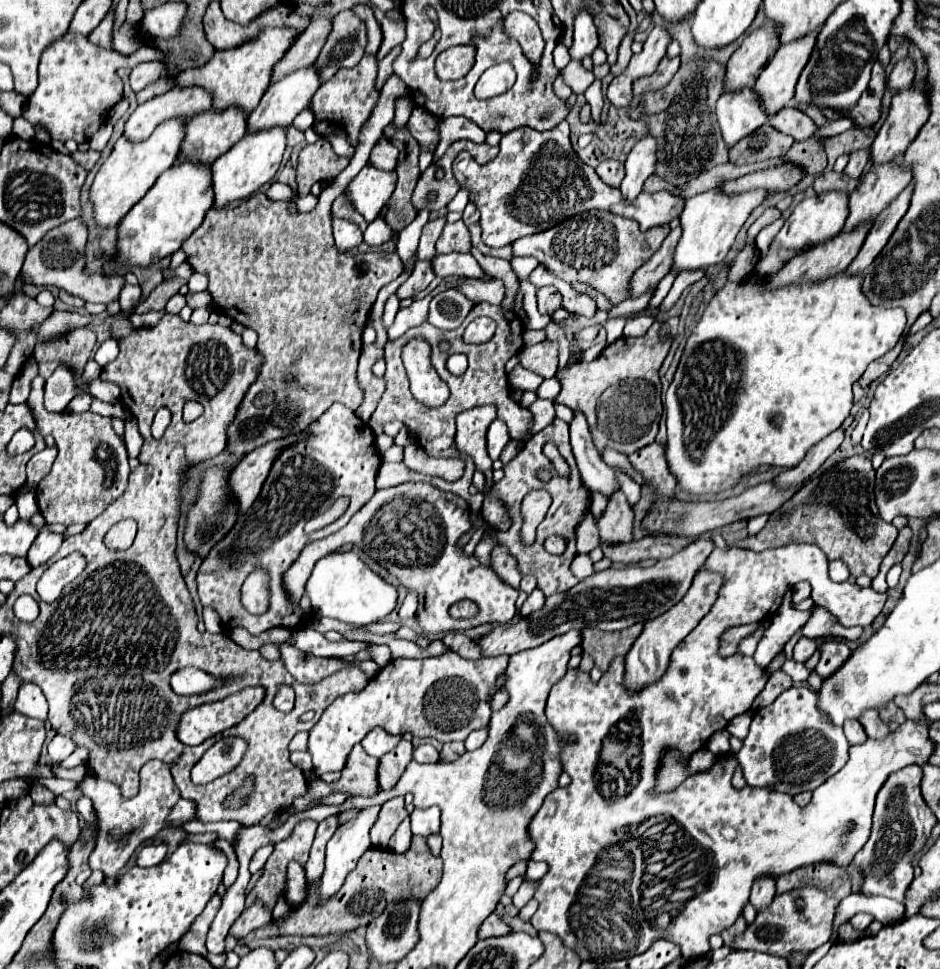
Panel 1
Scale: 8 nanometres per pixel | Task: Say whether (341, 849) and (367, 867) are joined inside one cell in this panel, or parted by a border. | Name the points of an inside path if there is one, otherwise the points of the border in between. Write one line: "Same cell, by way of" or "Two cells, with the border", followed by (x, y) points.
Two cells, with the border (318, 883), (321, 898), (327, 899), (332, 897), (342, 888), (346, 877), (357, 867), (360, 857), (371, 848)

